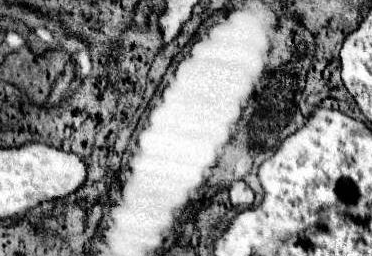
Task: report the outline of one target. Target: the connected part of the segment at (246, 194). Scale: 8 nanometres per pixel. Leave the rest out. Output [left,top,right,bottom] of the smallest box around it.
[229,181,255,207]

